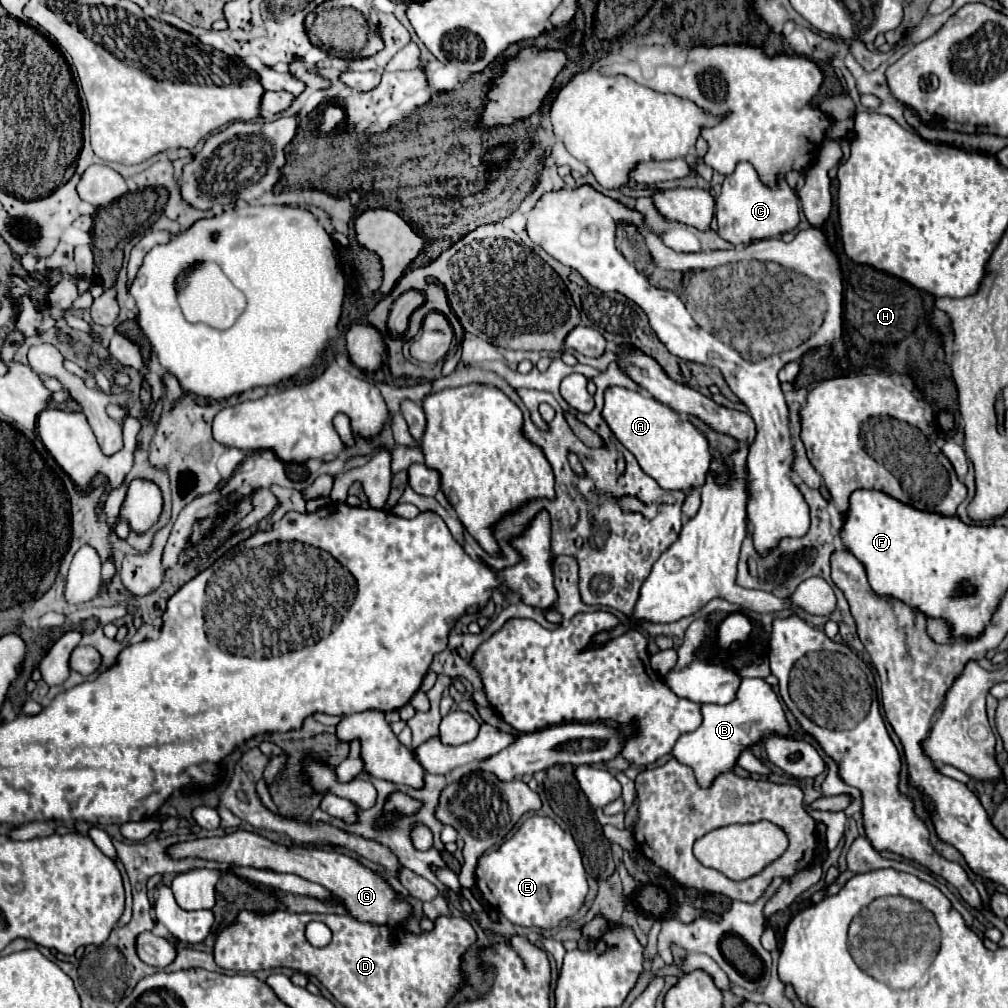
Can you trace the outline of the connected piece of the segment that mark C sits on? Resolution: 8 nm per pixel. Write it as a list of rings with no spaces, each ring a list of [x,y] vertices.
[[[739,163],[737,169],[731,175],[727,175],[721,185],[721,195],[715,203],[715,217],[717,217],[719,237],[733,245],[741,245],[757,239],[779,237],[785,231],[797,227],[799,201],[787,183],[769,189],[759,181],[751,163]]]

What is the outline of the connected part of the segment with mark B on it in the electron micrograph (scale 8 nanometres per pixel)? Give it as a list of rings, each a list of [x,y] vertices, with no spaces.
[[[743,679],[737,699],[729,705],[703,705],[703,723],[691,731],[681,735],[679,743],[673,747],[673,755],[679,763],[689,765],[695,771],[699,785],[711,785],[711,781],[725,771],[731,771],[741,749],[751,747],[769,733],[789,735],[793,737],[791,727],[785,721],[783,707],[765,679]]]

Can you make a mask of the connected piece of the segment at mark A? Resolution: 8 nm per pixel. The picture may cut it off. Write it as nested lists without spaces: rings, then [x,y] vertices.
[[[607,387],[603,397],[605,405],[601,417],[619,443],[635,455],[643,473],[653,477],[663,489],[685,491],[703,485],[711,461],[711,449],[705,435],[699,433],[689,419],[683,419],[675,409],[661,401],[625,387]]]

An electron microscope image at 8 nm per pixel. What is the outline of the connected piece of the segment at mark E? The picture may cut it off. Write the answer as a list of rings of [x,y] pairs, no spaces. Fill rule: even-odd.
[[[533,815],[525,819],[525,823],[509,841],[505,841],[499,849],[493,849],[479,857],[475,869],[475,883],[481,895],[485,897],[485,901],[489,901],[489,905],[501,915],[505,915],[511,923],[523,927],[539,927],[539,929],[557,927],[565,917],[577,913],[587,895],[587,875],[581,863],[581,853],[573,837],[565,833],[551,817],[541,817],[541,815]]]

